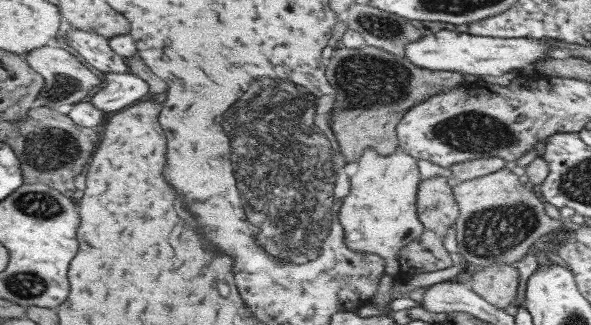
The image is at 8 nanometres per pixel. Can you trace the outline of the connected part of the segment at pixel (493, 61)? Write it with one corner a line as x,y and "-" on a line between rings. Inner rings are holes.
439,30
438,32
419,38
417,42
407,44
405,58
417,67
433,71
461,71
478,76
499,76
503,73
518,72
527,64
535,65
545,58
566,56
563,49
555,49
551,41
533,38
495,38
460,33
455,30

